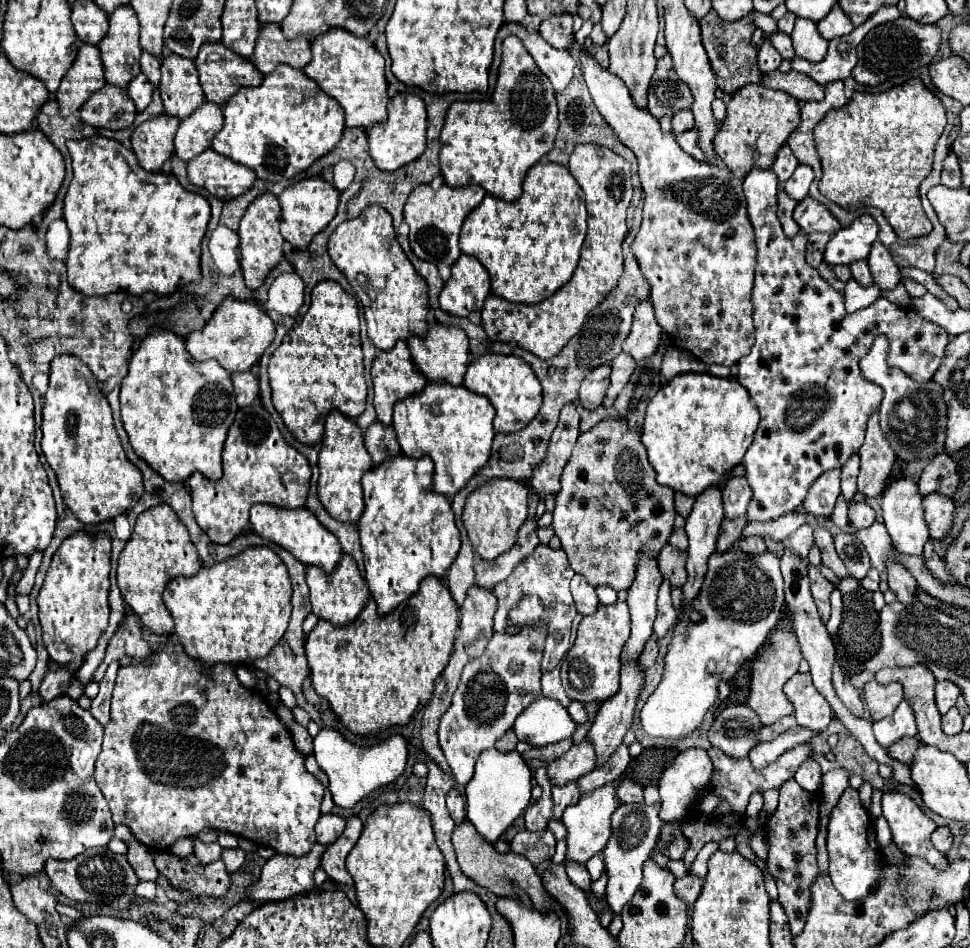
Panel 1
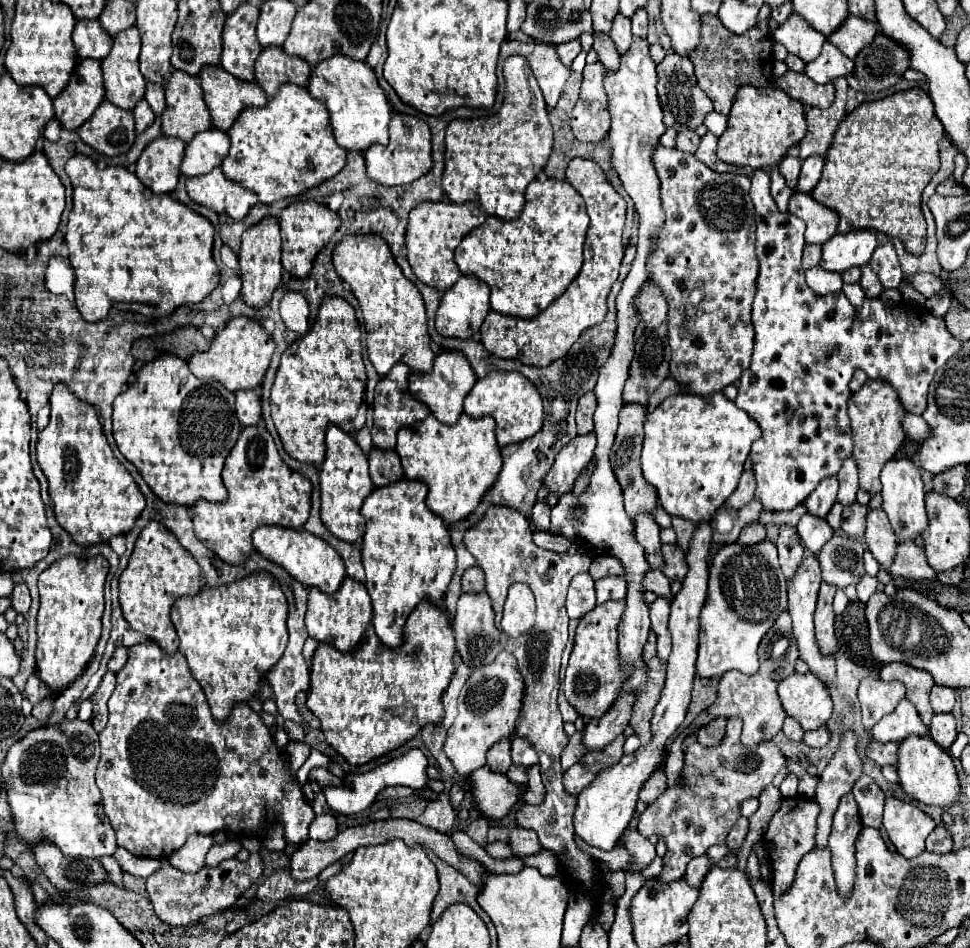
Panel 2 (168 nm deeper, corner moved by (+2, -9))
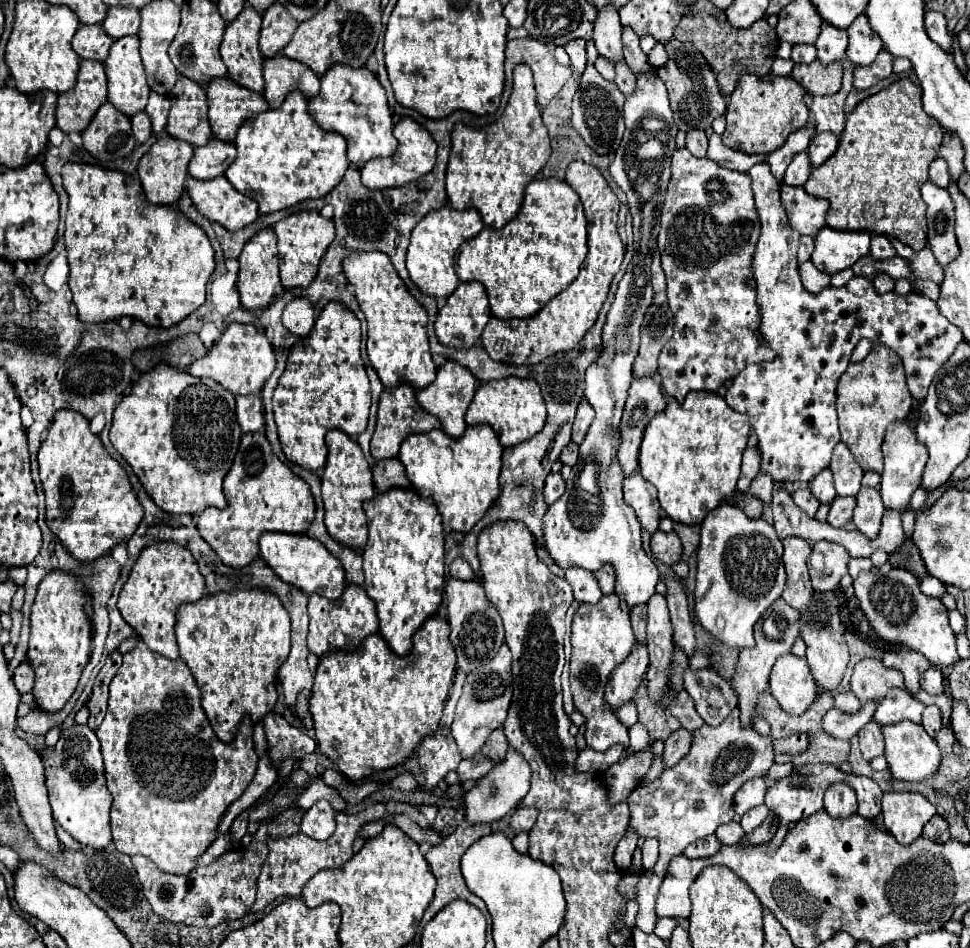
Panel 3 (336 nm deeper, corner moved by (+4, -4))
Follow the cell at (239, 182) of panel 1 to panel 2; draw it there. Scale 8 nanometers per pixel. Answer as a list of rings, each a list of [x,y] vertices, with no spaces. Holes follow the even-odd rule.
[[[220,166],[208,174],[186,178],[186,190],[196,204],[204,204],[218,214],[228,214],[234,220],[242,220],[258,202],[258,196],[252,190],[226,178]]]

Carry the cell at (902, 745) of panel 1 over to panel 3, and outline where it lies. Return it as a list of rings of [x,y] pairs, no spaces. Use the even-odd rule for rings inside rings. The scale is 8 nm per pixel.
[[[870,721],[864,729],[860,729],[858,739],[860,739],[860,751],[866,761],[884,753],[884,737],[882,737],[880,725],[876,721]]]

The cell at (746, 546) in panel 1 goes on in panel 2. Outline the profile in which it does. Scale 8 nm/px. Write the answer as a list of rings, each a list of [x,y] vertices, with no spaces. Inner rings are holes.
[[[758,522],[756,524],[750,524],[750,526],[746,526],[746,530],[742,530],[742,534],[740,534],[740,544],[758,544],[758,542],[762,542],[766,538],[766,528],[764,526],[758,526]]]

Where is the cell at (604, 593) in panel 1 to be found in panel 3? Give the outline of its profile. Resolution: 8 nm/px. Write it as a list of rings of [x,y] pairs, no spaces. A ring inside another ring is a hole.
[[[606,563],[602,569],[594,571],[594,577],[598,579],[600,583],[600,589],[604,595],[612,593],[614,591],[614,581],[616,581],[616,573],[614,573],[614,567],[610,563]]]

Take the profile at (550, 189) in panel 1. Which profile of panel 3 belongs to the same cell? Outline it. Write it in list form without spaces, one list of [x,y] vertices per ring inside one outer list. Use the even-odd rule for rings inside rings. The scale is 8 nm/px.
[[[534,179],[526,187],[522,209],[508,225],[504,225],[504,229],[496,231],[492,227],[484,227],[476,239],[466,241],[458,249],[456,275],[464,283],[478,281],[484,285],[490,299],[490,311],[496,319],[526,319],[536,315],[552,297],[562,293],[576,279],[586,253],[586,217],[576,191],[562,179]]]

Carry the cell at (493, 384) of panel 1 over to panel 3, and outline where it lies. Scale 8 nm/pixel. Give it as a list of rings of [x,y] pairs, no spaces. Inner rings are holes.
[[[508,377],[500,381],[490,381],[486,385],[480,385],[472,405],[466,413],[468,425],[490,425],[494,433],[498,435],[498,441],[502,447],[518,445],[530,437],[534,437],[546,423],[546,405],[540,395],[540,389],[534,379],[520,379],[520,377]]]

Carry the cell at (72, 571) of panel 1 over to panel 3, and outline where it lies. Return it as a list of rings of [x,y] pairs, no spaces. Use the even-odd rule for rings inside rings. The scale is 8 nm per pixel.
[[[48,573],[38,585],[30,615],[30,645],[26,657],[36,673],[32,695],[42,711],[54,713],[66,705],[90,659],[92,625],[86,613],[86,601],[88,589],[84,589],[80,577],[70,573]]]

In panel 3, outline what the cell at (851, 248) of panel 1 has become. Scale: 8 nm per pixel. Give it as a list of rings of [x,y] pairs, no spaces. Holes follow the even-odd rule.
[[[822,227],[818,231],[818,235],[814,237],[814,253],[810,257],[810,261],[824,273],[834,275],[842,269],[852,267],[860,257],[870,253],[870,235],[866,231],[838,231],[832,227]]]

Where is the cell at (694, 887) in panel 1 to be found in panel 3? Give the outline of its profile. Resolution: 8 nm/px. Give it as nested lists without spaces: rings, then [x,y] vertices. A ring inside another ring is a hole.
[[[712,835],[712,837],[706,837],[706,839],[700,839],[700,841],[692,843],[684,851],[684,855],[686,857],[692,857],[692,859],[696,859],[696,857],[708,857],[708,855],[714,855],[720,847],[722,847],[722,843],[718,841],[716,835]]]

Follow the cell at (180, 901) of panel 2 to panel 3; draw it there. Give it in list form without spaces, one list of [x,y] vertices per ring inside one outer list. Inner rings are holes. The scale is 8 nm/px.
[[[262,823],[256,835],[252,837],[252,843],[246,849],[238,847],[234,851],[228,851],[214,863],[206,867],[198,867],[188,875],[164,873],[156,869],[156,865],[144,855],[132,855],[130,859],[142,883],[144,895],[148,897],[156,915],[172,923],[184,923],[194,927],[216,927],[228,921],[242,919],[254,905],[256,881],[268,857],[266,839],[268,839],[268,831],[266,831],[266,825]]]

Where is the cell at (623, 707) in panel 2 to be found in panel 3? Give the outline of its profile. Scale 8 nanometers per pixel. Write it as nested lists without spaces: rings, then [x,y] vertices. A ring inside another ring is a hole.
[[[634,643],[630,655],[612,671],[606,685],[606,701],[612,709],[618,709],[622,703],[630,701],[642,683],[642,677],[648,669],[648,645]]]

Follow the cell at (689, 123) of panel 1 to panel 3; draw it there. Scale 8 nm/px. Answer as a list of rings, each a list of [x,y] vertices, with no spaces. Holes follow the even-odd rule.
[[[704,131],[686,133],[686,149],[696,157],[706,157],[706,149],[708,149],[706,133]]]

